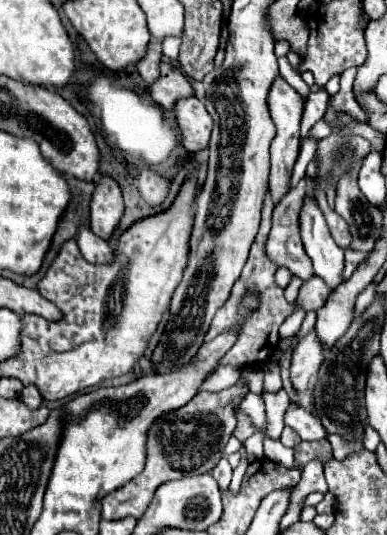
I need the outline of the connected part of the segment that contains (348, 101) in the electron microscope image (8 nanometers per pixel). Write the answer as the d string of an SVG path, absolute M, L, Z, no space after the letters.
M351 67L346 72L342 72L342 76L340 76L340 92L330 98L330 106L328 106L328 112L326 112L326 118L330 122L334 120L334 112L342 110L342 112L348 112L352 118L356 118L358 122L368 124L366 112L360 108L360 104L354 100L354 94L352 94L352 82L356 78L356 70L358 70L357 67Z

